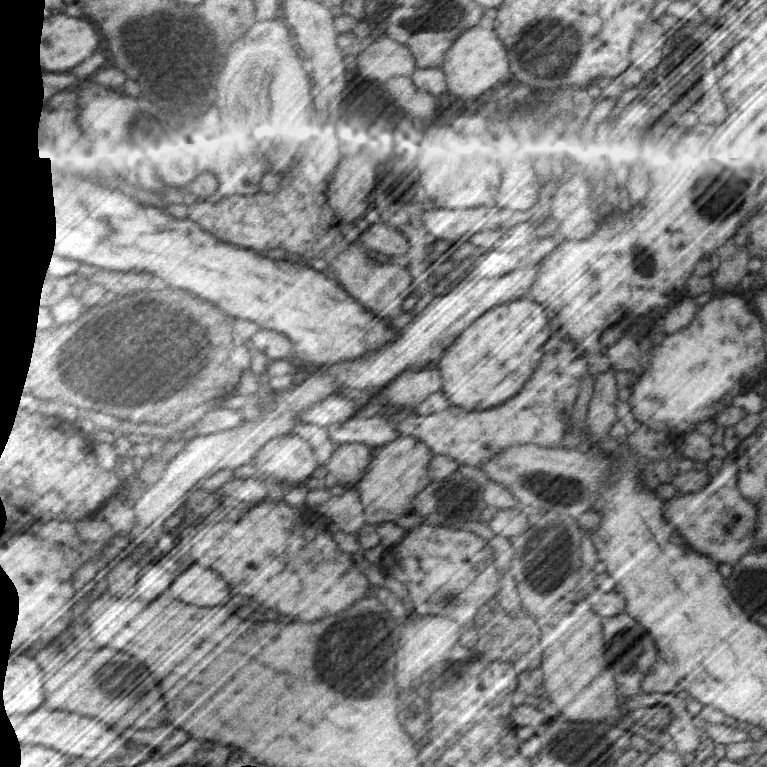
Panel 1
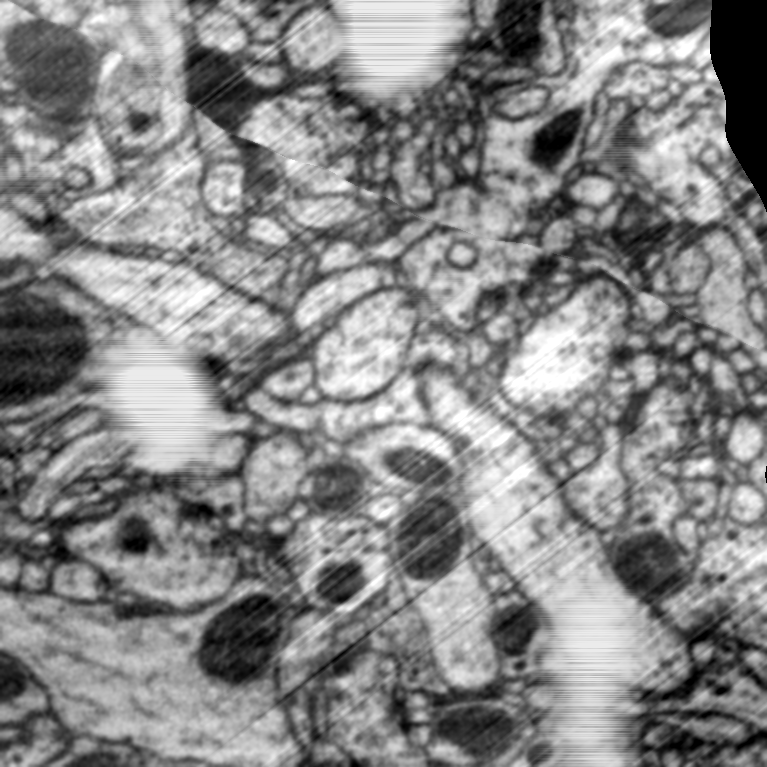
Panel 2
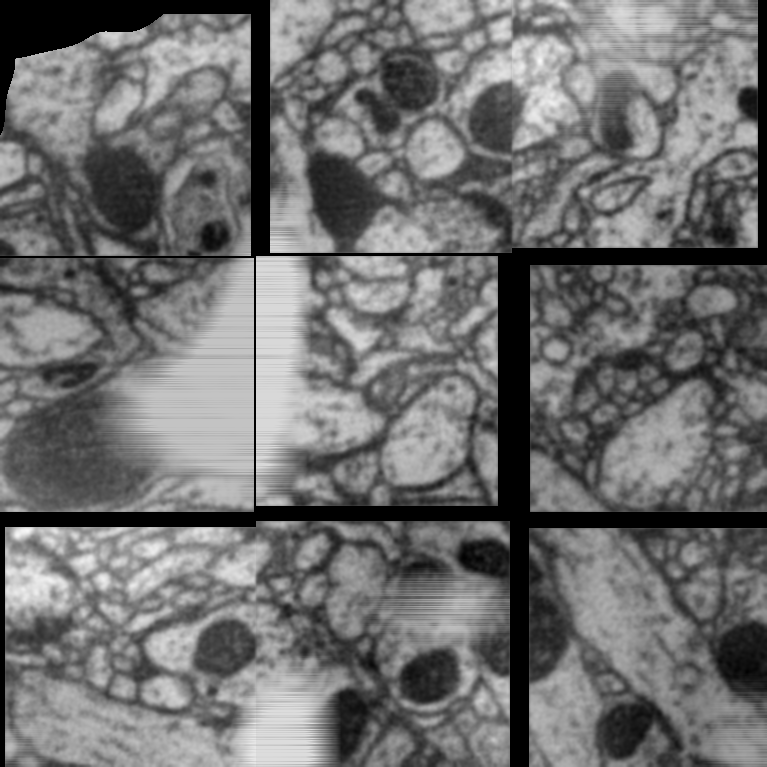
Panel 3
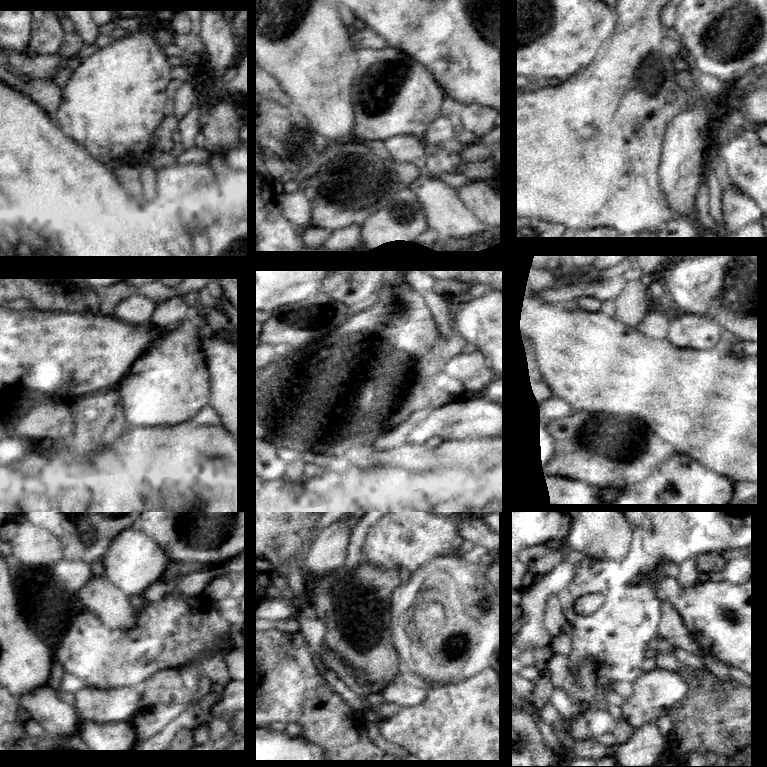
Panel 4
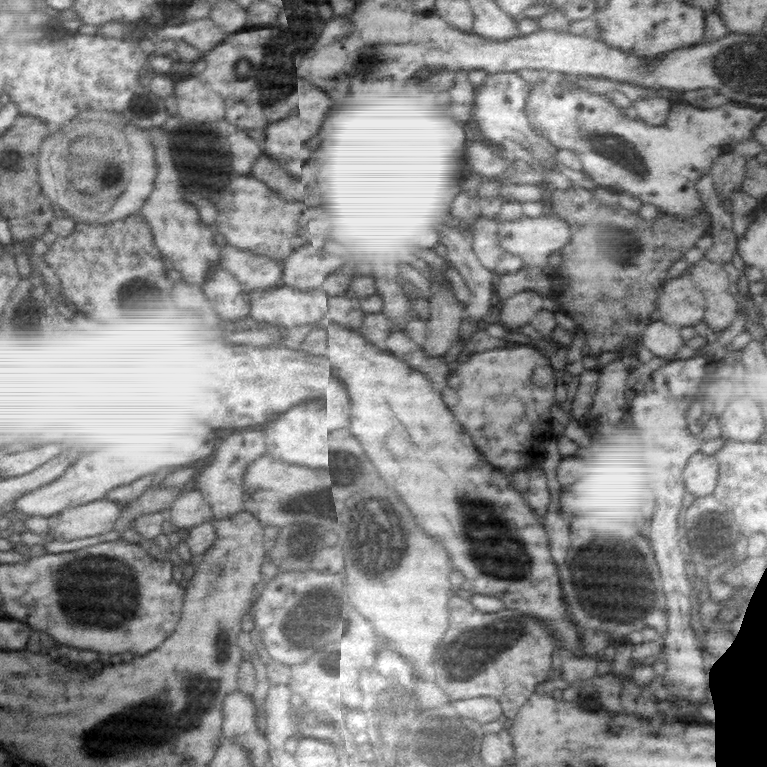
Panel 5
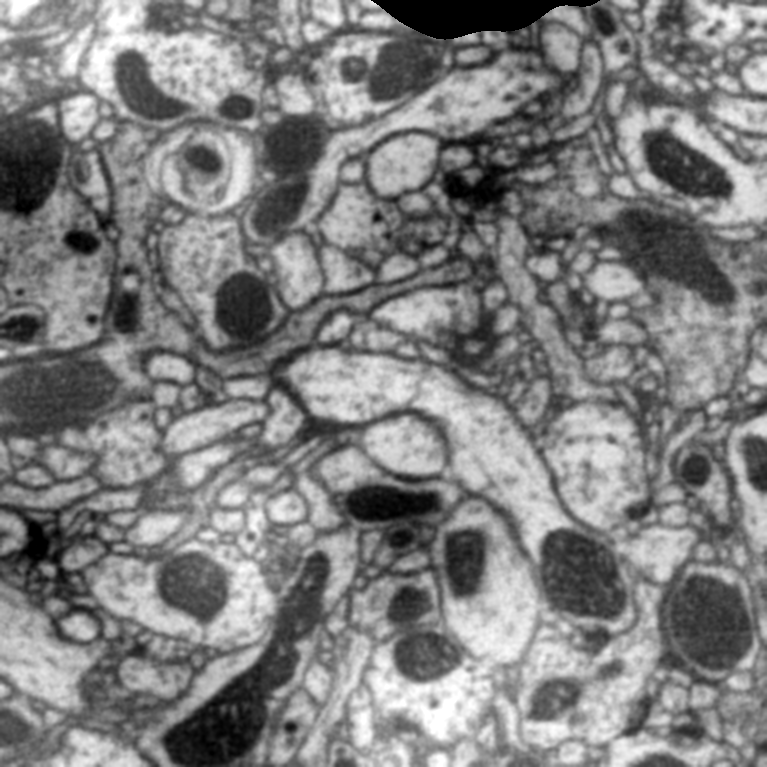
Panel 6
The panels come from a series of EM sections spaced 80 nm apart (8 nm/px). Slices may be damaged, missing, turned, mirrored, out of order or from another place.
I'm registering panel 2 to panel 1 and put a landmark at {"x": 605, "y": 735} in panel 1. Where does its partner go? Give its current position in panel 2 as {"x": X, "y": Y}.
{"x": 496, "y": 714}

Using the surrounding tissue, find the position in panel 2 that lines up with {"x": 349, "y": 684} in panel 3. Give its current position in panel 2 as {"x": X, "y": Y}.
{"x": 263, "y": 585}

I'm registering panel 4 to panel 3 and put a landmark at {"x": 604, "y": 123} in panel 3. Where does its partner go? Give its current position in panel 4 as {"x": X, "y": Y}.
{"x": 577, "y": 532}

